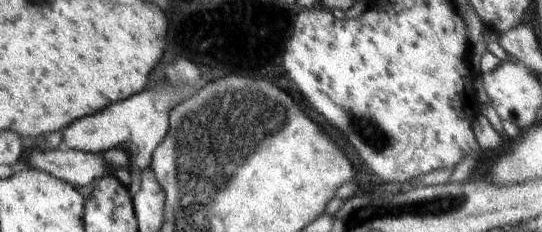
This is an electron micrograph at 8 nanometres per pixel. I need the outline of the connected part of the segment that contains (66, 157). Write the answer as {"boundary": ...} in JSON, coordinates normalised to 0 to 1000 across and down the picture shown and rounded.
{"boundary":[[[87,638],[81,651],[63,647],[50,707],[94,750],[113,780],[144,815],[166,793],[173,767],[210,754],[232,810],[238,810],[244,763],[244,707],[218,733],[205,733],[188,690],[190,664],[175,668],[120,638],[118,647]]]}

